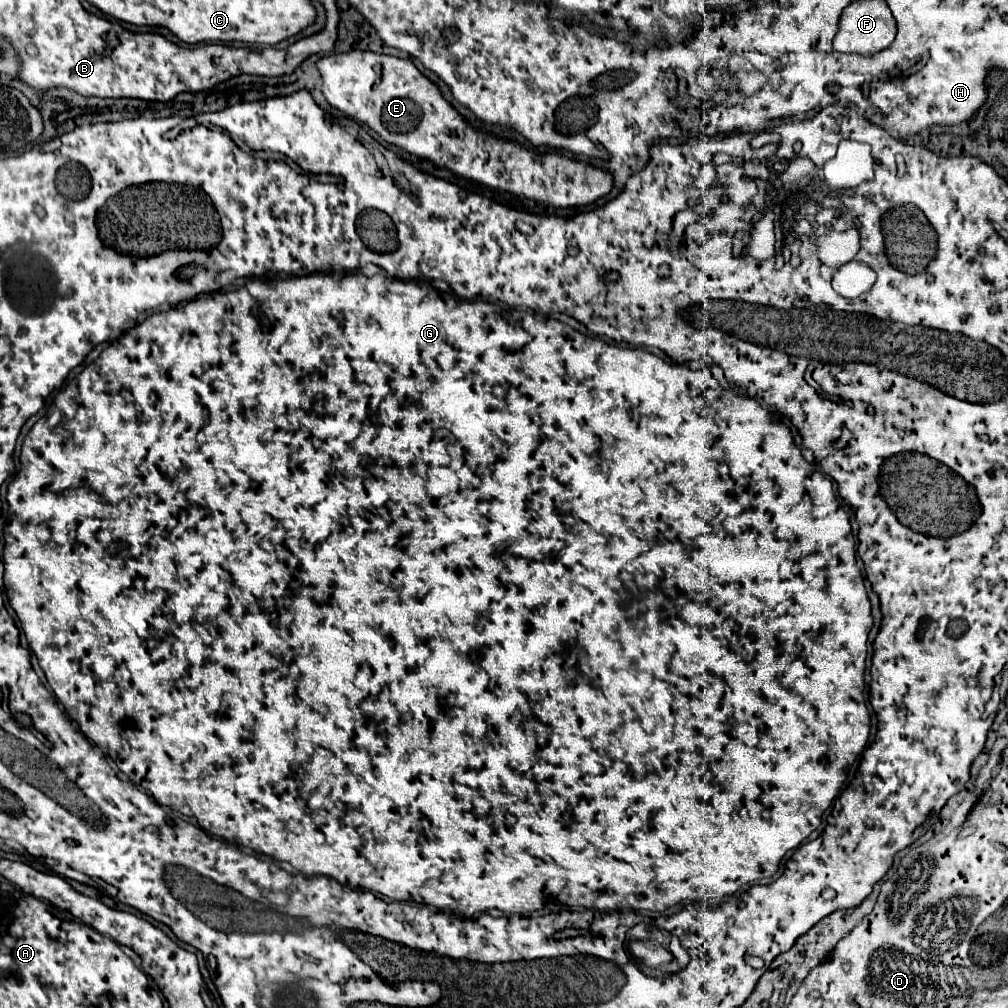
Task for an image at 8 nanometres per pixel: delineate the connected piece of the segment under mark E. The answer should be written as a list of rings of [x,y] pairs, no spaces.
[[[353,50],[323,56],[317,60],[317,68],[323,80],[321,92],[333,108],[375,130],[387,144],[431,160],[435,166],[465,180],[541,204],[567,208],[587,206],[611,192],[613,180],[607,172],[559,154],[533,154],[517,144],[477,132],[411,60]]]

